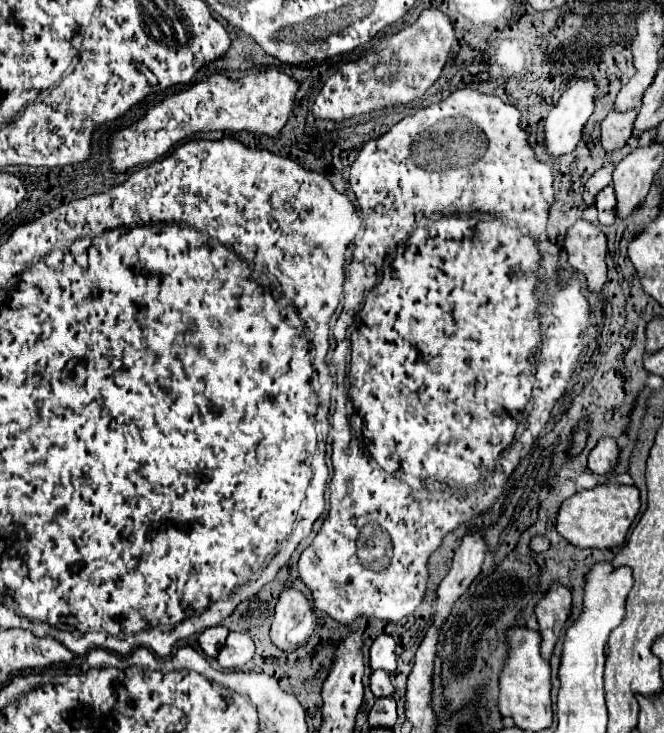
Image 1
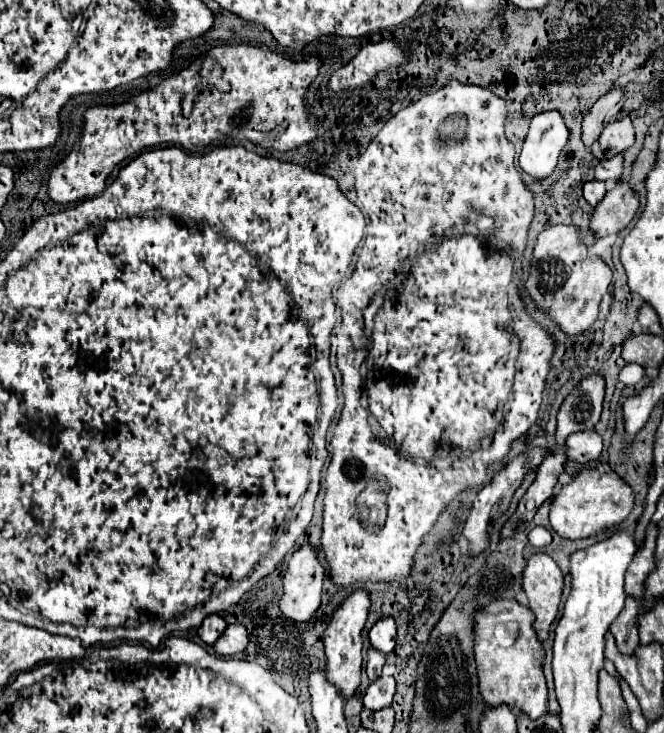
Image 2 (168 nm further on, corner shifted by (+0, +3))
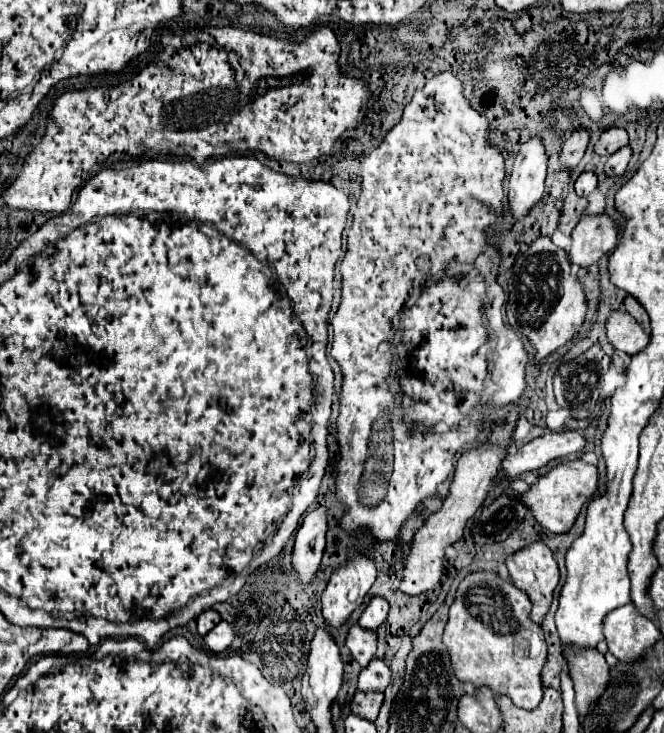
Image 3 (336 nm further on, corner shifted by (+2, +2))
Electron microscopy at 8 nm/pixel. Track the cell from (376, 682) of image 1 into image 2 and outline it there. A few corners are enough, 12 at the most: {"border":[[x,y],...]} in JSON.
{"border":[[368,649],[366,673],[374,681],[382,673],[384,655],[376,649]]}

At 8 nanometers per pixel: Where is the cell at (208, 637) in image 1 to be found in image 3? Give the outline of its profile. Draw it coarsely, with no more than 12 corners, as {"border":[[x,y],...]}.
{"border":[[216,610],[198,616],[198,634],[206,636],[220,622]]}

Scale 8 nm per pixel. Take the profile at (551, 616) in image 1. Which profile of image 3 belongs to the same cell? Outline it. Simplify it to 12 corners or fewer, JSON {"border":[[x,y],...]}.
{"border":[[544,542],[506,560],[514,586],[542,624],[558,586],[558,564]]}

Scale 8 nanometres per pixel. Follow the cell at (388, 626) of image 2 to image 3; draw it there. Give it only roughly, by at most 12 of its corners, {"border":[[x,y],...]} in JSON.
{"border":[[372,598],[358,624],[376,632],[388,618],[388,602]]}

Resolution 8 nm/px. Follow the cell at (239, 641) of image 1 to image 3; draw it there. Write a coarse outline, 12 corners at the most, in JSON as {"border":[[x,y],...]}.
{"border":[[220,622],[204,636],[206,646],[222,654],[234,642],[228,622]]}

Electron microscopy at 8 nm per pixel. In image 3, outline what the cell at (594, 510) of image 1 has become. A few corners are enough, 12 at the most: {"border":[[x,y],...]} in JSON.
{"border":[[558,464],[514,494],[546,532],[566,534],[598,494],[598,468]]}

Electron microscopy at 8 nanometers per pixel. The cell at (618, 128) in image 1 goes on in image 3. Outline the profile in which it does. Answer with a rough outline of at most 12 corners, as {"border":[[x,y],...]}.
{"border":[[624,128],[604,130],[594,152],[610,156],[628,144]]}

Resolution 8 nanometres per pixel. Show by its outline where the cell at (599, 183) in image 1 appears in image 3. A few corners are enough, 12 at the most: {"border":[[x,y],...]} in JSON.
{"border":[[624,146],[604,164],[604,174],[620,178],[630,162],[632,150]]}

